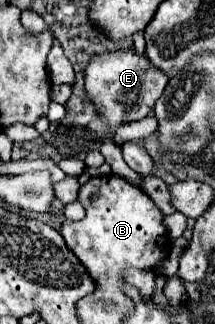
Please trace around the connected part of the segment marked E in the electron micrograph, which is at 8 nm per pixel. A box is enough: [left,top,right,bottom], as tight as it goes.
[85,49,169,127]

